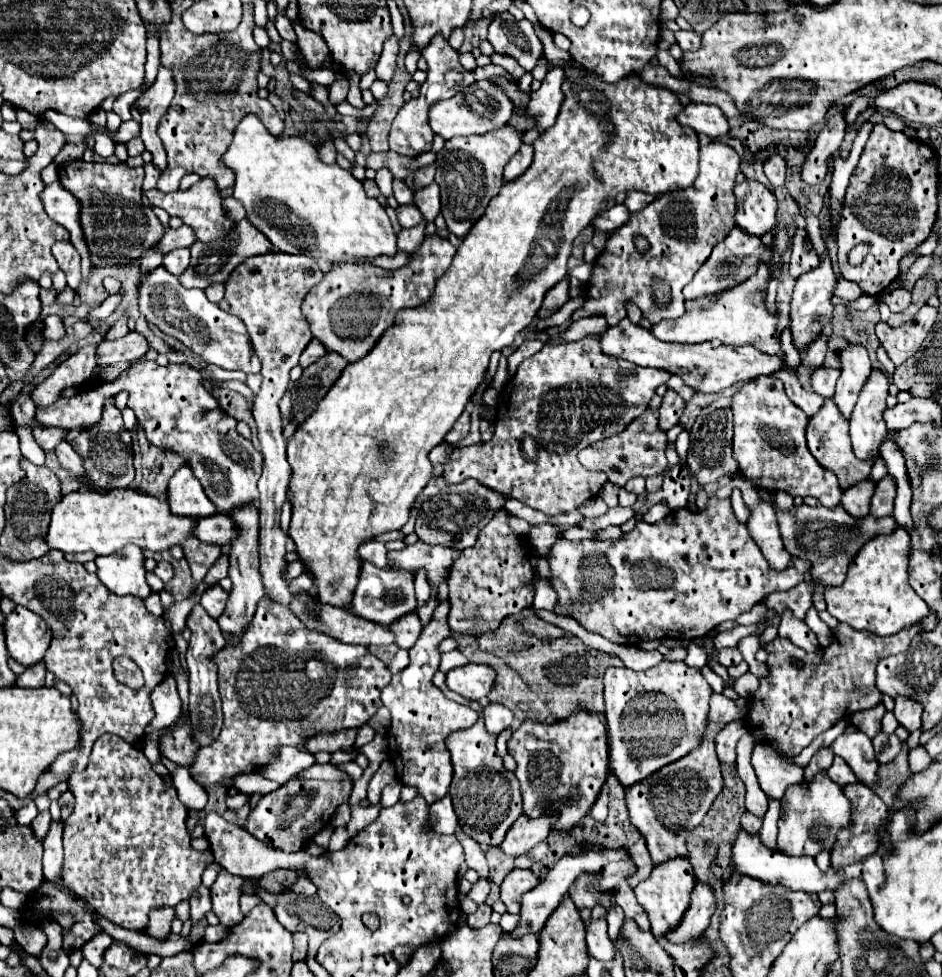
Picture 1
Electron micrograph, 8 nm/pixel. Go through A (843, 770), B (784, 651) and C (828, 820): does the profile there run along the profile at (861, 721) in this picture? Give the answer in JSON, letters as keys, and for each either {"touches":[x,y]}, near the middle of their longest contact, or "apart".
{"A":"apart","B":{"touches":[864,710]},"C":"apart"}

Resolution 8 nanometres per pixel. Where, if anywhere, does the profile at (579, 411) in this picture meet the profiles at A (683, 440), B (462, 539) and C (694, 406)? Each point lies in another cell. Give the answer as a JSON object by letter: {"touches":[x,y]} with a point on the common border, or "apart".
{"A":"apart","B":{"touches":[467,479]},"C":{"touches":[628,360]}}

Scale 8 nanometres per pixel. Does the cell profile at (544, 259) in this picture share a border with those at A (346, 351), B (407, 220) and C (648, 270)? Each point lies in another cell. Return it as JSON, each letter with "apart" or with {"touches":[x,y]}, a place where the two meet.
{"A":{"touches":[407,307]},"B":"apart","C":{"touches":[691,183]}}

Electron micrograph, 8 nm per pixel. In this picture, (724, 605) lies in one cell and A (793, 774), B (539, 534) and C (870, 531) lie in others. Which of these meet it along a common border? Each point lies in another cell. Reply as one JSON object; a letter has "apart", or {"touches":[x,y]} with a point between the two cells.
{"A":"apart","B":{"touches":[552,546]},"C":{"touches":[805,560]}}

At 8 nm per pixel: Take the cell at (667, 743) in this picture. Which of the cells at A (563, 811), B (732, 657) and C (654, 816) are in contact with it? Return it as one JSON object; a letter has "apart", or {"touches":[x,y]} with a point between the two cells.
{"A":{"touches":[608,744]},"B":"apart","C":{"touches":[684,754]}}

